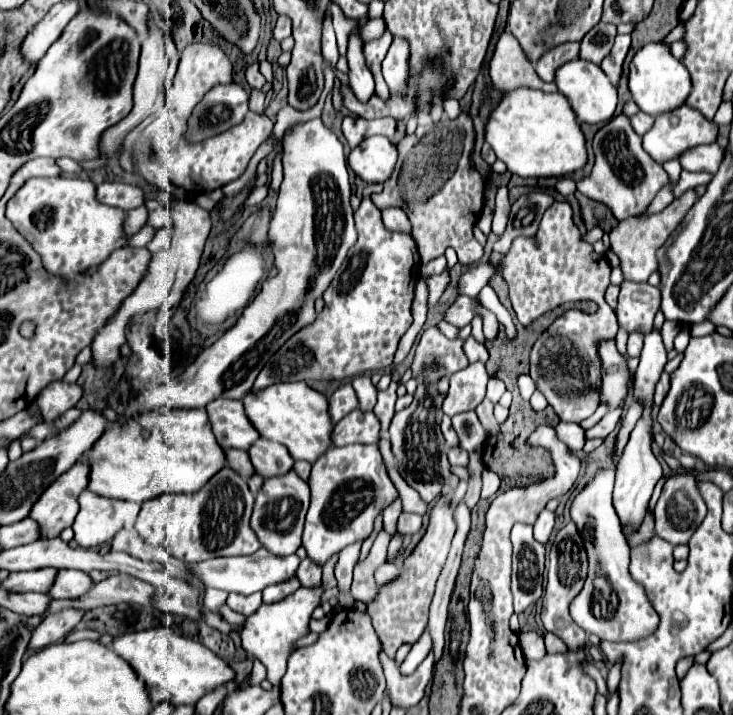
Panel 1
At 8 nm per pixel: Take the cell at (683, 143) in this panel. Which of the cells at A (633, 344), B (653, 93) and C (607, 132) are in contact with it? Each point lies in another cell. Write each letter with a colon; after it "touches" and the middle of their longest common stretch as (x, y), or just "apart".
A: apart
B: touches (669, 111)
C: touches (648, 153)

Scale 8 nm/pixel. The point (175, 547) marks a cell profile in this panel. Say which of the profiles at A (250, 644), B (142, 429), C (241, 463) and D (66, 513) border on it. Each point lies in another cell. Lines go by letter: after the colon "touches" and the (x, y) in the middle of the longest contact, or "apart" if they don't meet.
A: apart
B: touches (183, 493)
C: touches (236, 472)
D: apart

